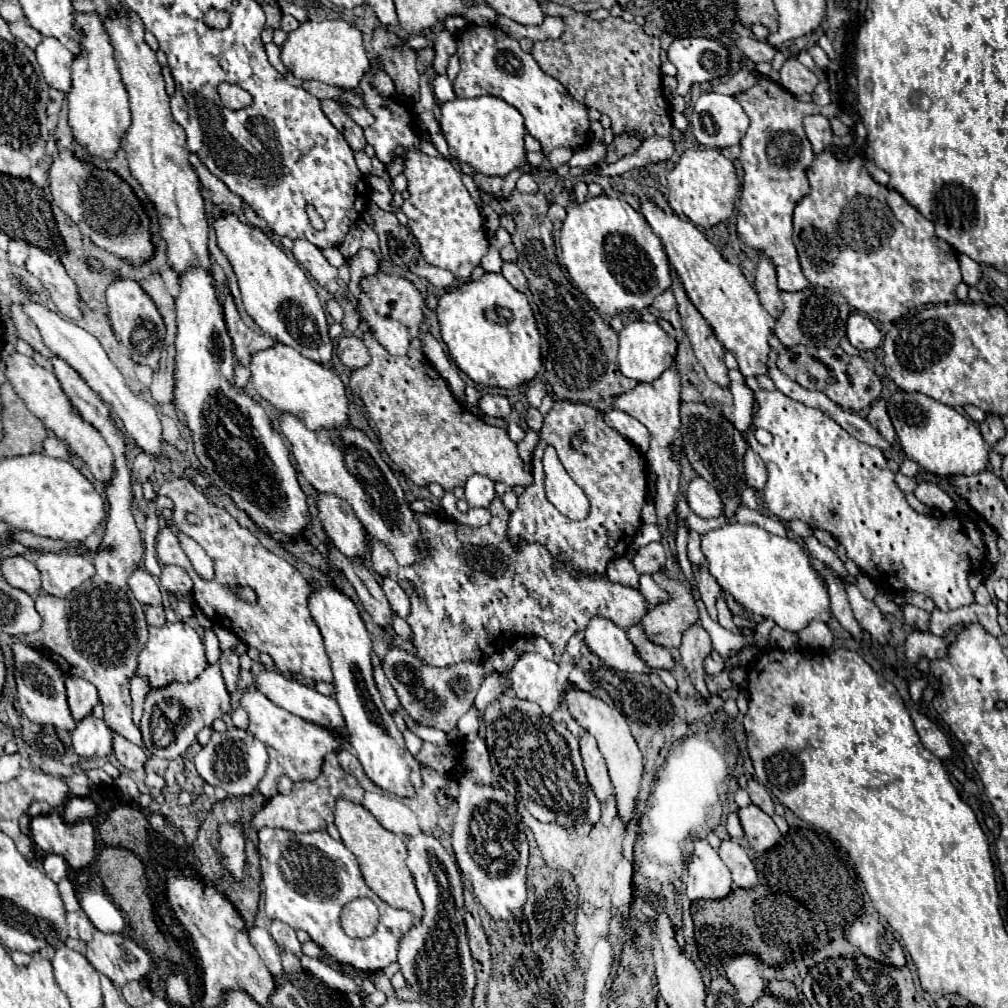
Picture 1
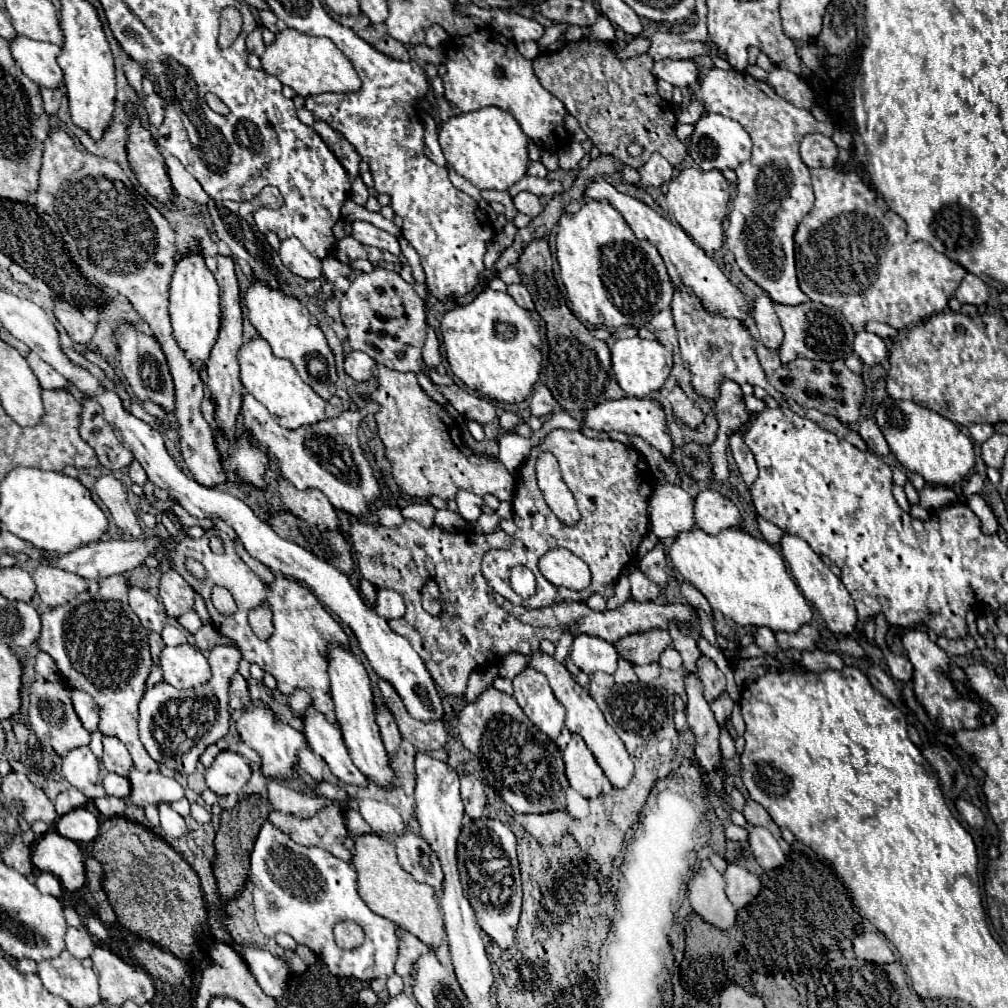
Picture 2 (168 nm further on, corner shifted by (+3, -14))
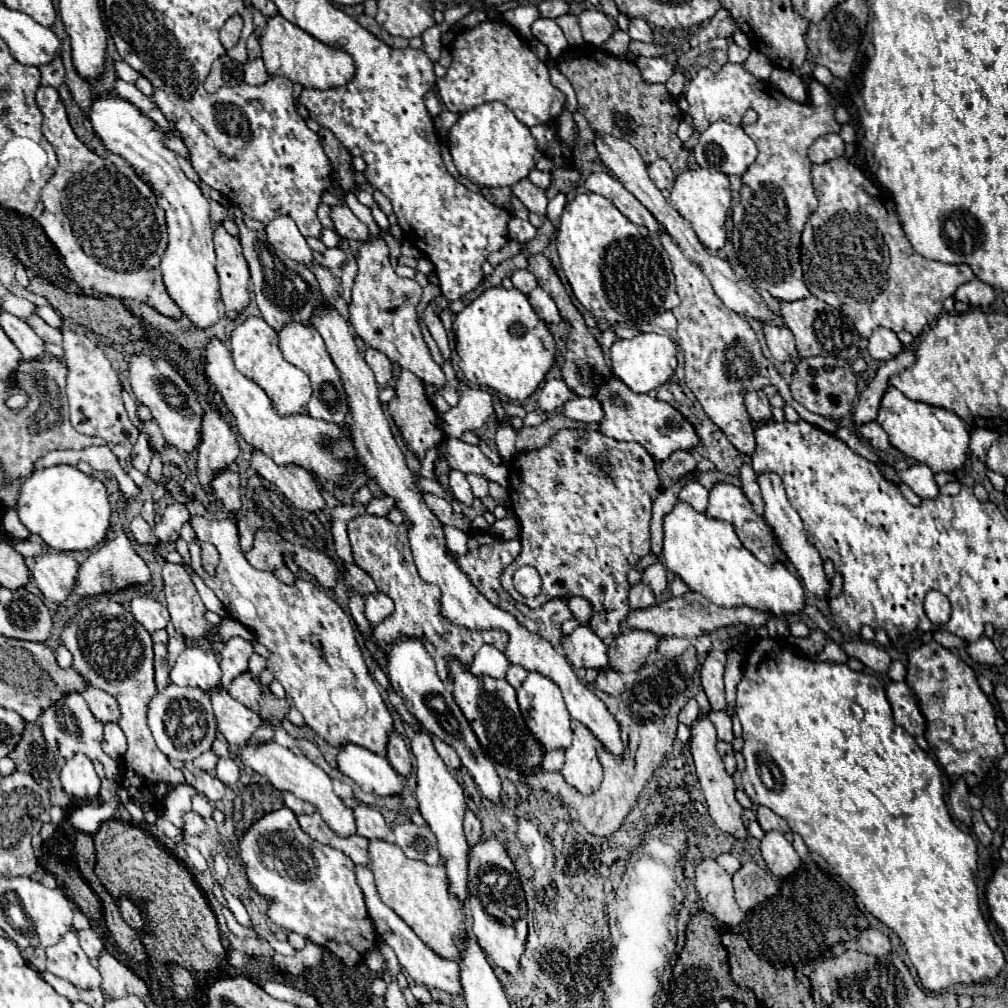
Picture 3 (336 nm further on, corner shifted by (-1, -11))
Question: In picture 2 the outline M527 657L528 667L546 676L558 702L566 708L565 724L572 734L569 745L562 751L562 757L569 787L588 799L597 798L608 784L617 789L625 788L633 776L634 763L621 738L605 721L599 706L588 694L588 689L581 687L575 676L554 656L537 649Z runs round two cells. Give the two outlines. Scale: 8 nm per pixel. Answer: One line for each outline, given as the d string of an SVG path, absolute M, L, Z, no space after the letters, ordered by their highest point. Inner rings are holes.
M537 649L529 653L527 657L528 667L541 672L549 680L551 689L553 689L558 702L561 702L566 708L566 727L569 732L579 734L583 738L585 745L591 750L595 760L597 760L603 773L605 773L607 784L617 789L625 788L633 776L634 763L631 761L631 756L627 752L621 738L619 738L612 726L605 721L599 706L588 694L588 689L581 687L575 676L571 675L571 672L565 668L564 664L558 662L554 656L549 656L549 654Z
M572 733L569 745L562 751L565 776L569 787L584 798L597 798L607 788L601 766L579 734Z

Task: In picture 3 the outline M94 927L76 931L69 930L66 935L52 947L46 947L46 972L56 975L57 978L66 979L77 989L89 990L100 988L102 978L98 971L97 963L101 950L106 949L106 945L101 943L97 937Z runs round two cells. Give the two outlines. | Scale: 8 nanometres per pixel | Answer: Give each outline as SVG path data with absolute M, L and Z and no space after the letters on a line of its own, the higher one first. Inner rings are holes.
M92 926L88 929L79 930L76 932L81 949L83 949L87 957L89 957L89 960L96 962L101 950L106 949L106 945L101 943L101 939L97 937L97 933L93 930L94 927Z
M74 929L69 930L56 945L46 947L45 971L70 981L77 989L97 989L102 983L97 963L89 960L81 949Z

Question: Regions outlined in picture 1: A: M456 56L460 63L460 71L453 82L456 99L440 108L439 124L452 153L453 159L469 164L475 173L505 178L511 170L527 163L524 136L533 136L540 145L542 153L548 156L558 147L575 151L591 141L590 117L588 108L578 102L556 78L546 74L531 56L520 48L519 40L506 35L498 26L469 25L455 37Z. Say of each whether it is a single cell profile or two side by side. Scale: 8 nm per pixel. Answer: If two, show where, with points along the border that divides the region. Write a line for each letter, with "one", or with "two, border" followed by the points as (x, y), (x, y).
A: two, border (457, 97), (468, 98), (486, 94), (496, 95), (509, 103), (521, 115), (527, 132)

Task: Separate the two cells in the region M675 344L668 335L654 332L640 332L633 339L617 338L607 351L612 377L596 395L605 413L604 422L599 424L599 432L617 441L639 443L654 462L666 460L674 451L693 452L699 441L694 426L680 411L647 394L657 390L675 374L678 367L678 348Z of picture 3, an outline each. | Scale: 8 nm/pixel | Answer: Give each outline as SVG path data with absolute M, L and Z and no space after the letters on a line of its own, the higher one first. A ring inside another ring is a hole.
M640 332L633 339L618 339L607 351L612 376L620 379L631 391L647 394L657 390L673 374L678 367L678 348L668 335Z
M615 376L604 383L596 399L601 402L605 413L604 422L599 424L599 432L617 441L639 443L653 457L654 462L666 460L674 451L693 452L698 445L694 426L680 411L659 398L653 399L648 394L631 391Z

